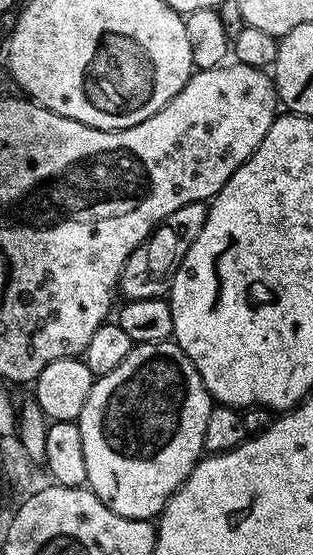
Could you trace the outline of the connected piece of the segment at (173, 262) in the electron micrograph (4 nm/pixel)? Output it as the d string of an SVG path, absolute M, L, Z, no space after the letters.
M189 204L180 206L176 214L172 214L168 219L162 221L153 232L150 238L130 255L128 262L122 271L122 277L118 279L118 292L126 300L139 300L140 298L156 298L162 296L169 289L174 271L180 266L184 254L196 242L200 230L206 221L207 205Z

